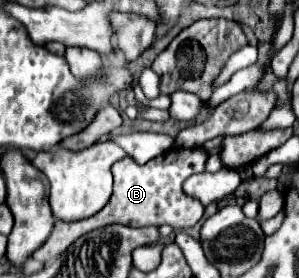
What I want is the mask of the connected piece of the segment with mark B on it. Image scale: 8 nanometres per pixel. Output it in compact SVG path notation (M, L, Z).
M172 147L164 155L150 159L146 165L138 165L132 157L124 157L120 163L112 167L114 193L110 201L106 203L106 207L98 211L96 215L82 219L80 223L58 223L56 221L54 231L48 237L48 241L32 257L40 261L52 261L62 251L66 251L80 235L106 227L106 225L114 225L114 223L130 225L130 227L172 225L174 229L186 229L186 227L196 225L204 213L204 207L198 199L192 199L182 191L182 183L190 175L202 173L206 169L206 159L208 159L208 153L204 151L204 147L192 147L192 149Z

